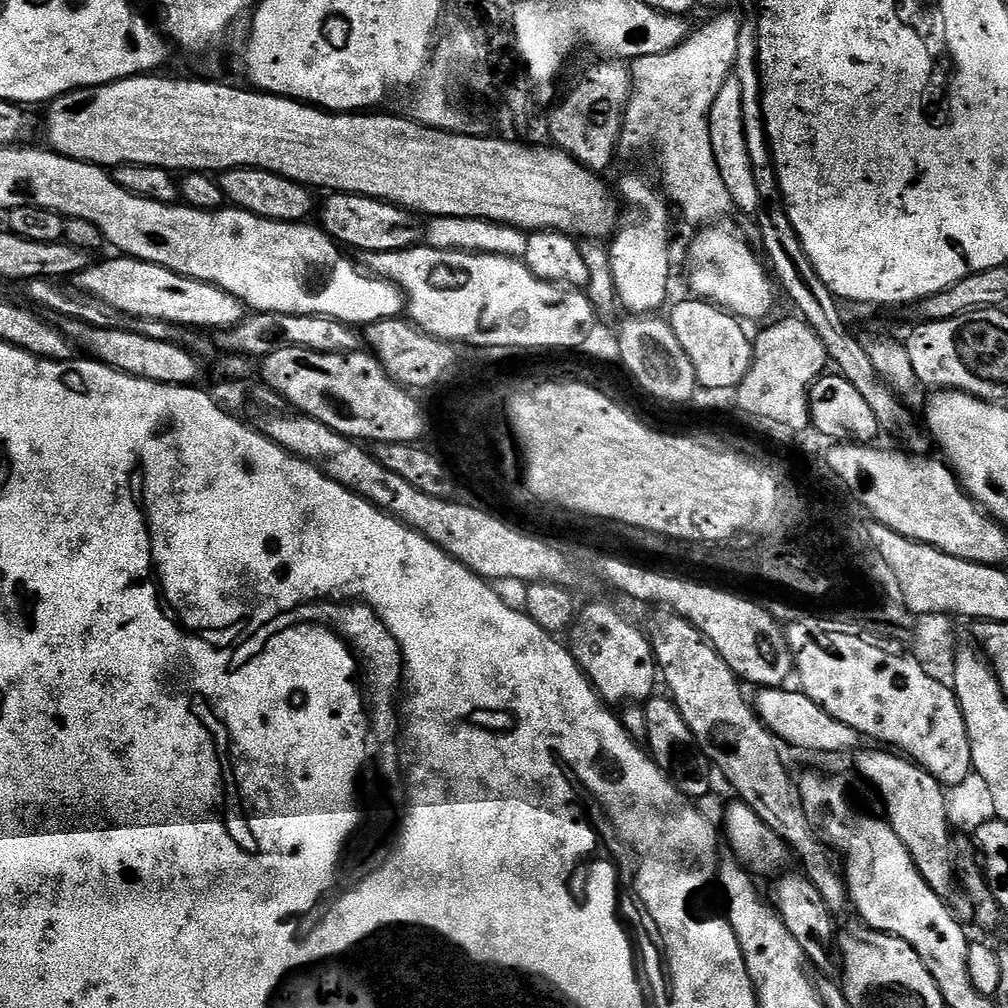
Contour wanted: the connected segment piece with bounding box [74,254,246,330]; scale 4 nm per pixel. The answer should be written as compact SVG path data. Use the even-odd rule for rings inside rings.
M116 254L113 257L113 260L104 260L101 264L100 261L93 262L74 277L74 284L83 295L106 302L106 306L114 306L114 310L125 316L154 318L182 324L189 329L196 328L192 330L223 330L232 328L246 315L245 304L218 286L179 276L162 266L135 260L132 256Z

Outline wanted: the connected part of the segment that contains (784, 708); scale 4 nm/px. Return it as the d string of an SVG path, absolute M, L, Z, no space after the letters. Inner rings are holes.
M784 686L760 688L757 691L756 700L754 696L757 716L771 730L777 741L785 745L788 743L792 748L805 748L808 752L845 752L848 754L861 747L862 735L858 730L826 714L826 710L822 710L822 706L818 706L818 702L811 700L804 691L787 692L788 690Z

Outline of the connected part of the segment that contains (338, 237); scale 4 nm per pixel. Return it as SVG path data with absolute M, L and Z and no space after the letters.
M334 192L327 198L329 200L321 208L319 205L318 208L319 227L323 228L337 244L345 249L357 248L357 253L360 254L397 252L415 248L421 243L421 217L407 208L401 208L400 205L392 204L389 200L359 196L353 192Z

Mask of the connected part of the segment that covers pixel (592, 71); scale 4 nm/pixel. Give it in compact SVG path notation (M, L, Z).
M604 58L592 64L584 77L564 96L564 101L548 120L551 143L561 152L567 152L582 166L594 173L604 174L612 164L612 155L618 152L620 128L624 124L624 108L632 90L632 77L623 63Z

